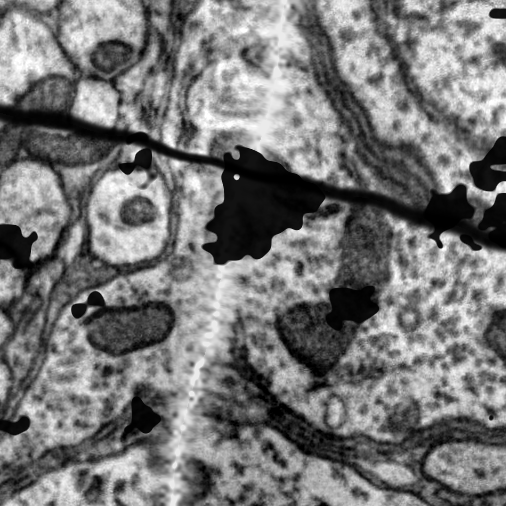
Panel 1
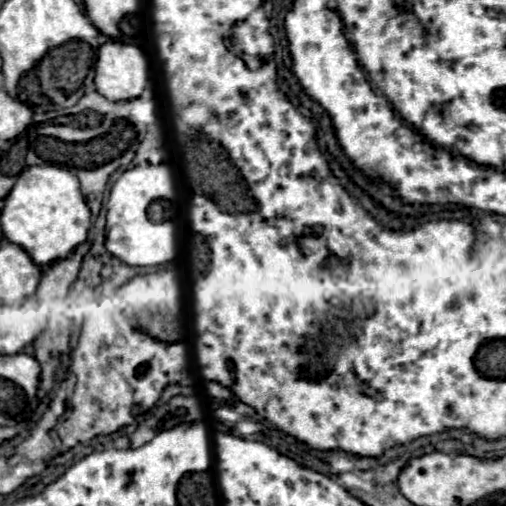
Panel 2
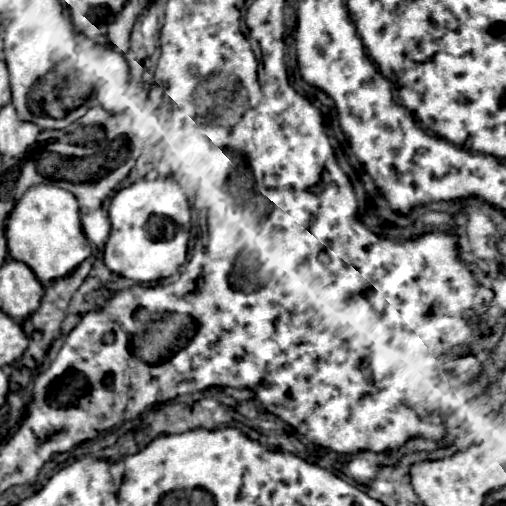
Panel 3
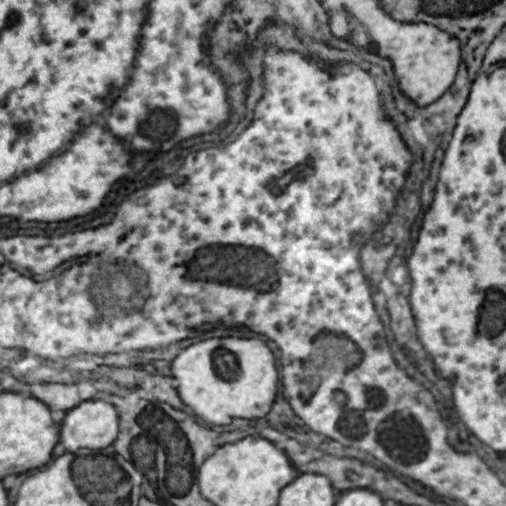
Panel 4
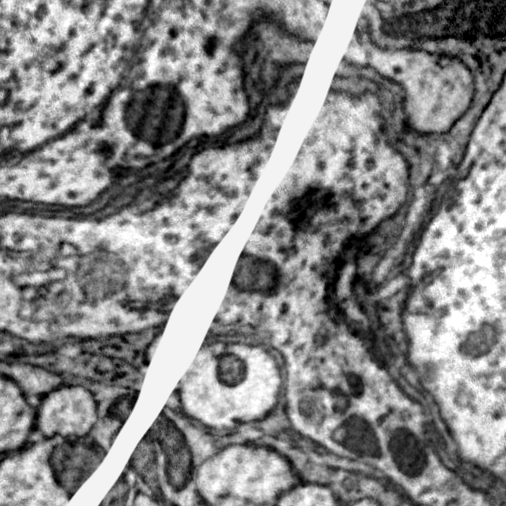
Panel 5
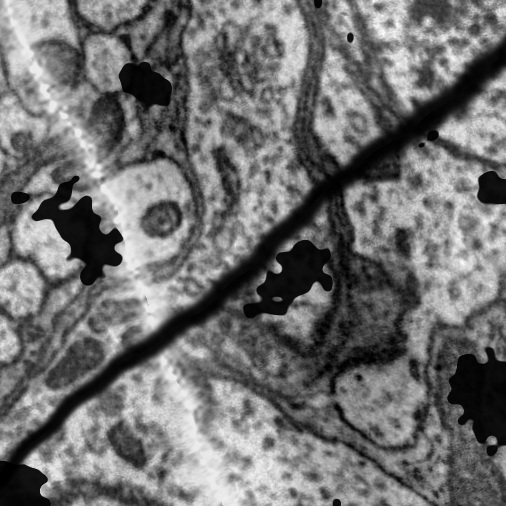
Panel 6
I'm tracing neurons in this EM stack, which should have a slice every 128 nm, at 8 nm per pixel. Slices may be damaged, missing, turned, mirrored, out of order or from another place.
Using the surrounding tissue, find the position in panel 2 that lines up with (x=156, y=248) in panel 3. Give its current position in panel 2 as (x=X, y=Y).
(x=160, y=227)

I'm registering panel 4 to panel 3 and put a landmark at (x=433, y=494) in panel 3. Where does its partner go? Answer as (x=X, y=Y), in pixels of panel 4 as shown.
(x=454, y=60)

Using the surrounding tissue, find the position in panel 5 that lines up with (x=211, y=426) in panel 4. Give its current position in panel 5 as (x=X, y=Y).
(x=212, y=429)

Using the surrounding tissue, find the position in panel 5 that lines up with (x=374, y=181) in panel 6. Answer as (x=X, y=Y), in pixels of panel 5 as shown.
(x=187, y=107)

